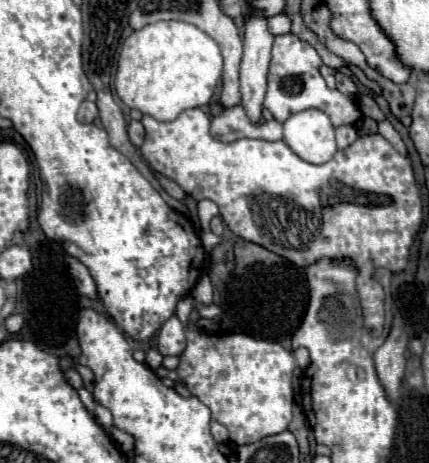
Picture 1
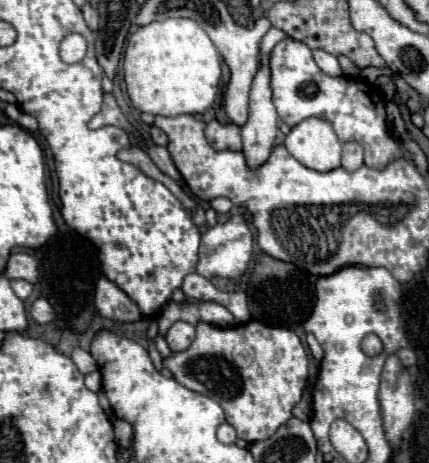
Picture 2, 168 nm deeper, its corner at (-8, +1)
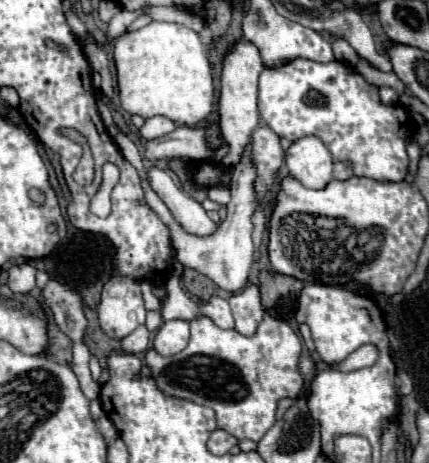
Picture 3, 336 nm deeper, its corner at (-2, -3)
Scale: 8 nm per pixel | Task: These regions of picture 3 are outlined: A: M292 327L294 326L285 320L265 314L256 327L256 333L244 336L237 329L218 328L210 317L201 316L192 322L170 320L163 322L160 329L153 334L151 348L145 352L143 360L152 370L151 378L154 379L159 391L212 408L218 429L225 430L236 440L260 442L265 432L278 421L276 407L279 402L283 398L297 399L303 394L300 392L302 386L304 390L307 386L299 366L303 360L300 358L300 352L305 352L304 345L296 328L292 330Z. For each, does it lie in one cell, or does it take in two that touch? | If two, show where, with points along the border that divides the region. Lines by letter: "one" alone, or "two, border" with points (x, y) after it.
A: two, border (189, 322), (188, 341), (181, 350), (171, 355), (161, 355), (151, 347)

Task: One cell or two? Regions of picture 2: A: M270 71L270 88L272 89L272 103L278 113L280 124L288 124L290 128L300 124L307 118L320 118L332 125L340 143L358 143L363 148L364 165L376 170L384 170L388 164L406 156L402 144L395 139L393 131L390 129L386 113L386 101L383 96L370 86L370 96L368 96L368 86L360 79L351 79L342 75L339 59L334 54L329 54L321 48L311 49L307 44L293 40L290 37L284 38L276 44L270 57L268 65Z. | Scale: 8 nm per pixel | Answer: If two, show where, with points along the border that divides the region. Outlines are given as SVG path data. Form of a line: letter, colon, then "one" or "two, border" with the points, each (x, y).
A: two, border (311, 49), (313, 60), (323, 71), (330, 75), (341, 75)

